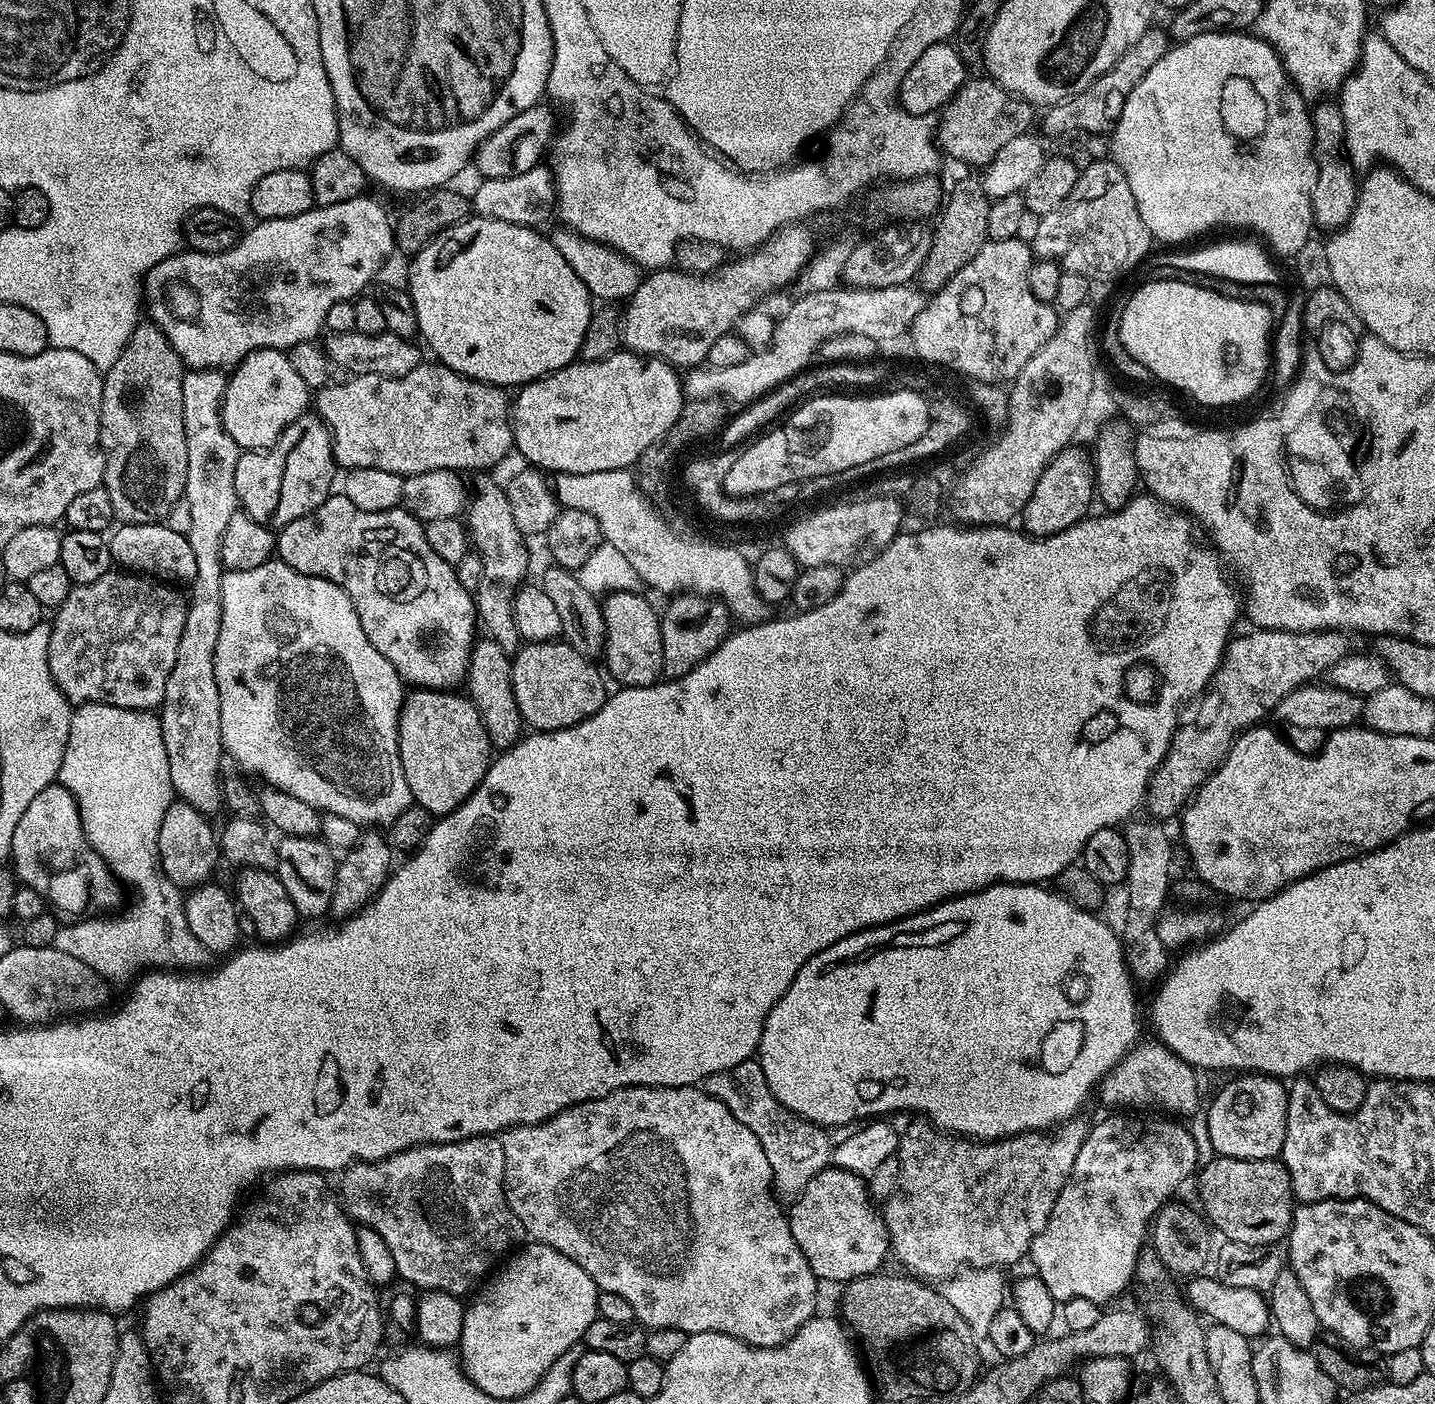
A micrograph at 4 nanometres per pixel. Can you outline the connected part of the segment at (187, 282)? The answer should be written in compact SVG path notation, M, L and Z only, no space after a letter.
M359 199L347 200L345 204L331 204L328 207L313 206L306 214L298 214L294 218L278 218L277 220L261 220L253 223L253 228L249 232L245 231L236 245L225 252L193 252L191 250L181 250L174 256L167 256L158 266L154 266L144 277L143 303L146 305L146 312L150 315L151 323L157 324L166 334L170 346L180 355L181 360L189 369L193 368L219 368L231 370L240 361L248 357L248 353L257 352L260 348L278 348L287 350L296 344L301 344L307 340L315 341L316 335L324 328L326 313L330 311L330 306L334 302L352 300L359 297L360 292L376 276L376 271L383 266L389 258L390 251L395 251L395 229L388 226L384 232L384 248L363 248L360 245L360 235L364 232L364 216L360 213Z

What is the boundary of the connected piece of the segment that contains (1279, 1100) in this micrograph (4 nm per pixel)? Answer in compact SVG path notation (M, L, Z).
M1259 1072L1236 1074L1216 1092L1212 1105L1208 1108L1208 1137L1216 1156L1229 1156L1243 1160L1274 1160L1284 1151L1286 1142L1286 1110L1288 1109L1288 1090L1283 1079L1262 1076Z

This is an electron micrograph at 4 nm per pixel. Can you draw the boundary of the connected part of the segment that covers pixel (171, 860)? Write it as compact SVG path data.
M179 798L173 799L172 805L166 810L166 818L162 818L162 826L158 830L158 854L162 870L168 876L168 883L175 884L181 890L191 890L211 881L216 863L221 863L222 853L218 843L218 832L217 829L212 829L212 824L208 820L211 819L205 813L199 812L194 806Z

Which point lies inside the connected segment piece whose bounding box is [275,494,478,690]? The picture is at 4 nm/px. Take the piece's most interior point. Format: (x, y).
(415, 612)

